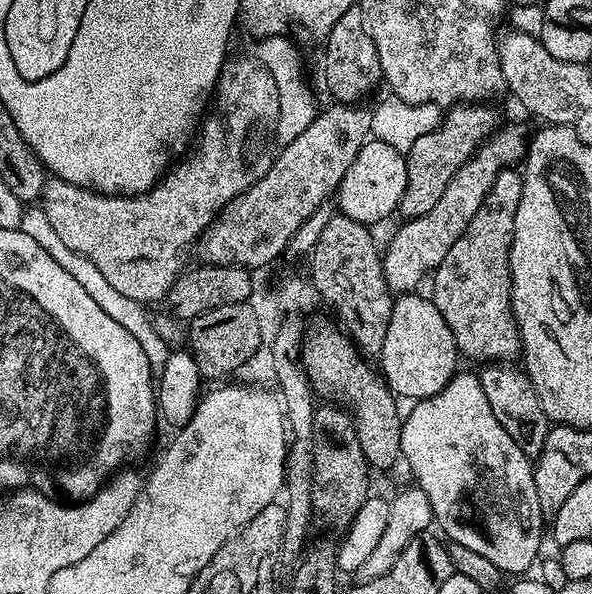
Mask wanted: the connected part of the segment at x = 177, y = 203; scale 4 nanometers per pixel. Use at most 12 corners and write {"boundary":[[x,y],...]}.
{"boundary":[[227,61],[196,145],[144,194],[50,176],[60,241],[161,303],[230,201],[270,173],[280,95]]}

